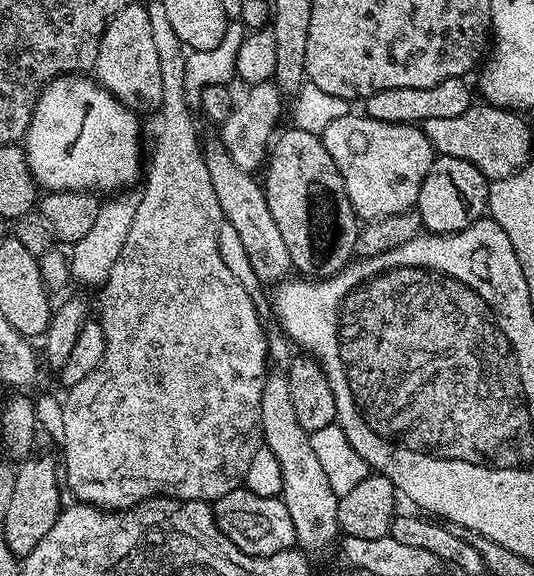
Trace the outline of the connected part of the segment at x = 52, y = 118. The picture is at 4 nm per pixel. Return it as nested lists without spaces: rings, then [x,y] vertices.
[[[73,74],[70,76],[59,76],[57,80],[51,80],[49,84],[45,84],[44,91],[36,99],[28,133],[25,134],[22,141],[25,158],[28,160],[29,170],[32,172],[33,179],[41,189],[49,192],[78,192],[84,194],[89,190],[95,190],[97,193],[108,191],[108,193],[111,193],[113,190],[127,189],[124,188],[127,184],[134,183],[136,179],[137,183],[142,176],[142,164],[140,168],[140,120],[141,117],[137,113],[130,111],[126,105],[114,99],[106,89],[100,87],[95,79],[89,78],[87,75]]]

